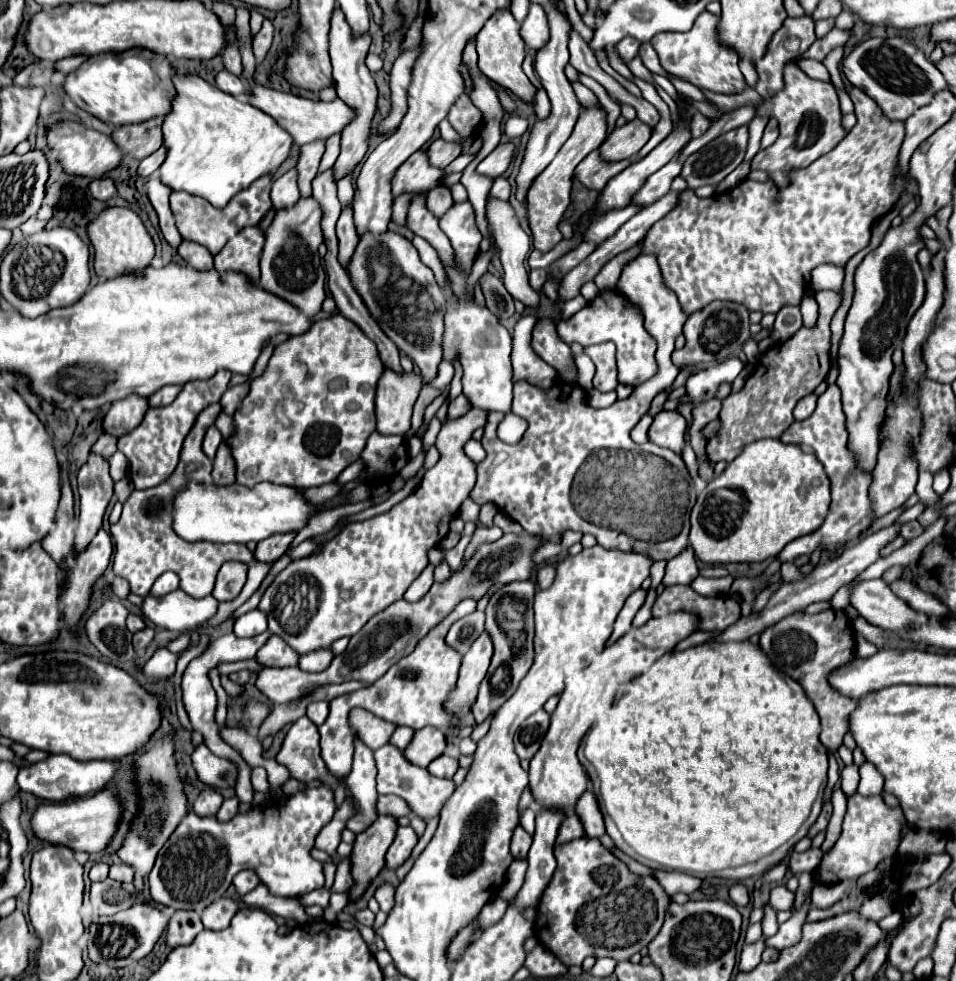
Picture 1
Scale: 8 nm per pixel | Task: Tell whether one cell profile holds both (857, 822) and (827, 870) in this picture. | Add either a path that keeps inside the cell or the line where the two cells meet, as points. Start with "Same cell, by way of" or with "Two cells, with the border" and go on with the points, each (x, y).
Same cell, by way of (857, 835), (846, 848)

